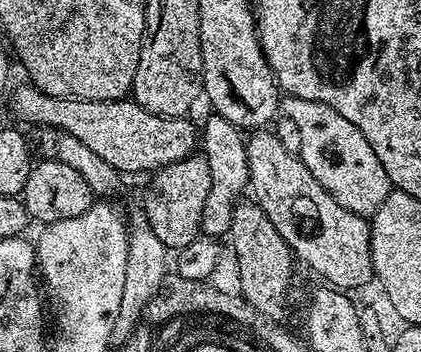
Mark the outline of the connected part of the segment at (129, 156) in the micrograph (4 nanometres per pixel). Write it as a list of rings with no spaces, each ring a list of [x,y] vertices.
[[[33,86],[25,87],[18,92],[18,112],[28,123],[49,126],[82,140],[86,148],[102,156],[102,160],[121,175],[140,174],[143,170],[155,172],[197,153],[198,126],[191,122],[191,117],[158,116],[154,112],[146,112],[146,108],[128,98],[78,100],[50,96]]]

